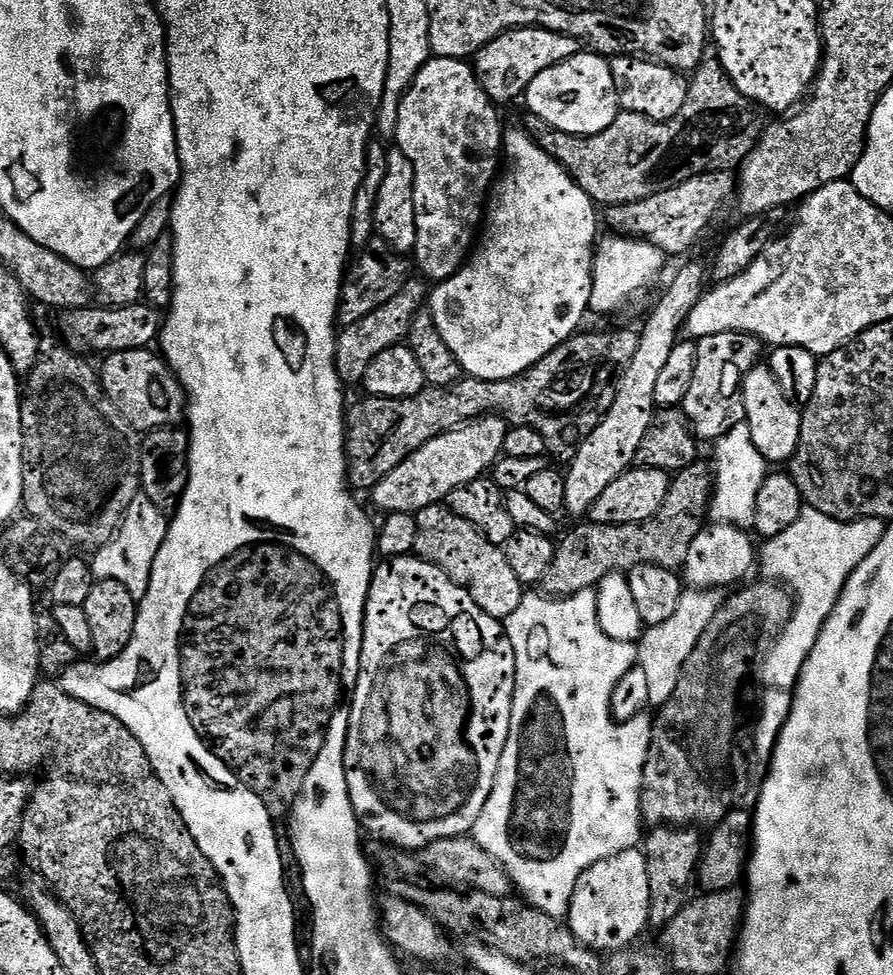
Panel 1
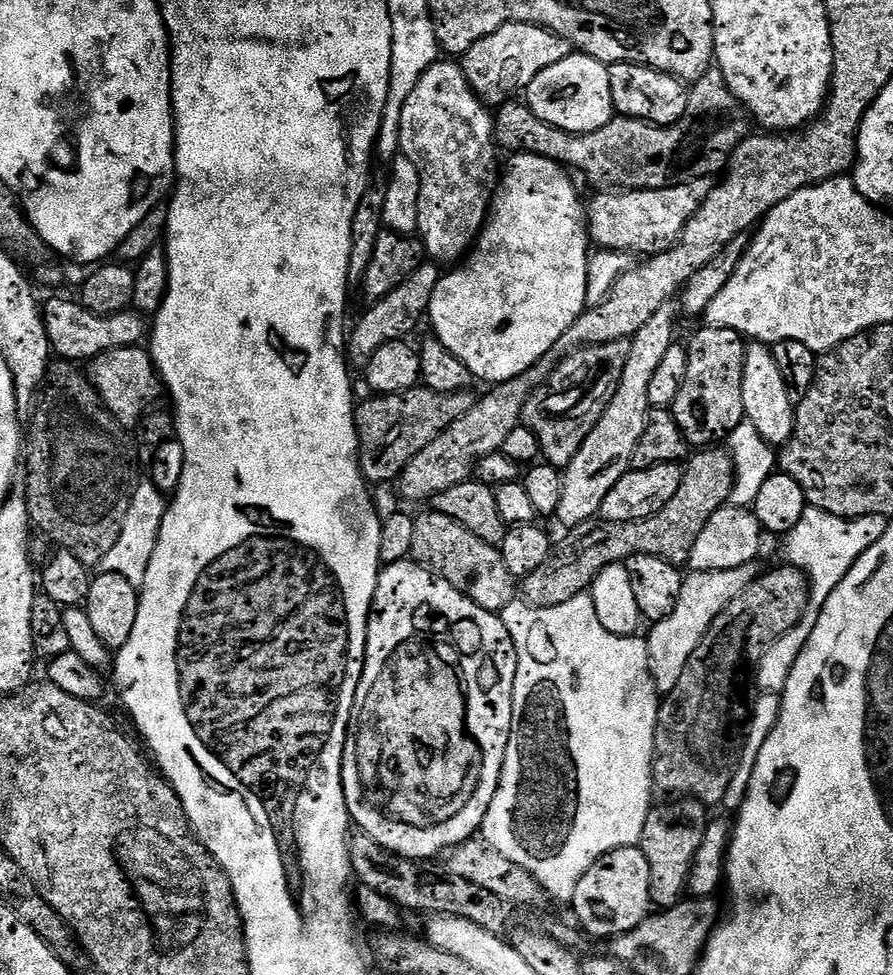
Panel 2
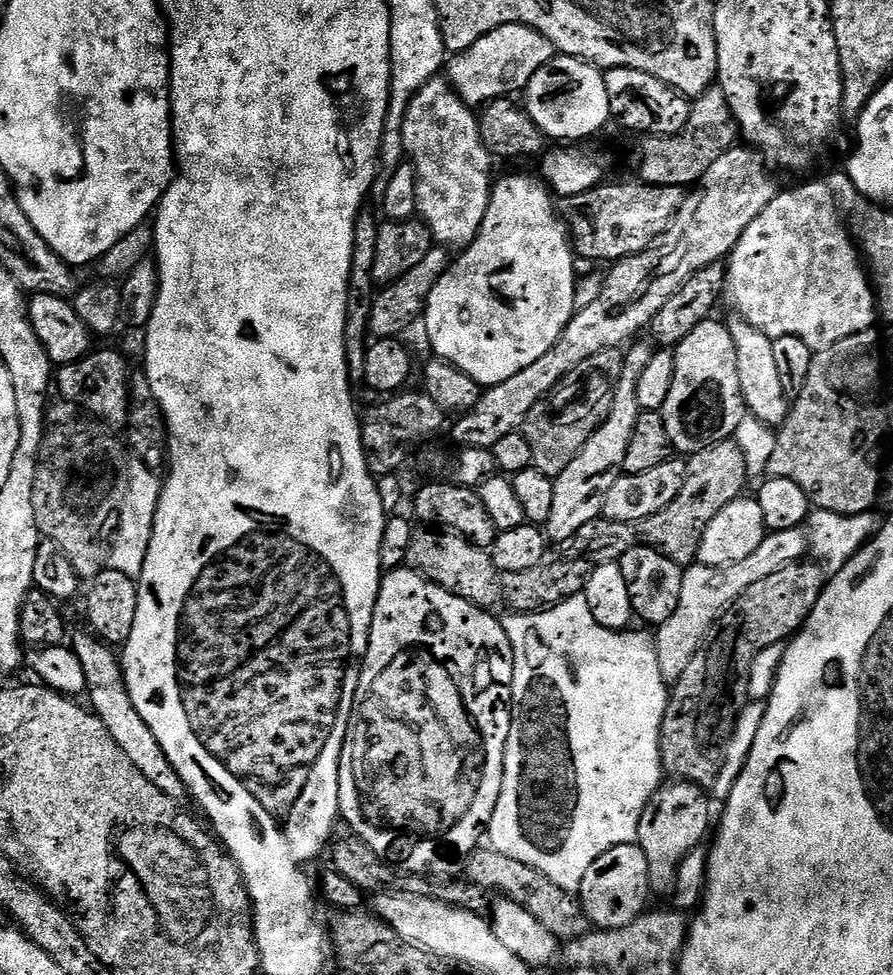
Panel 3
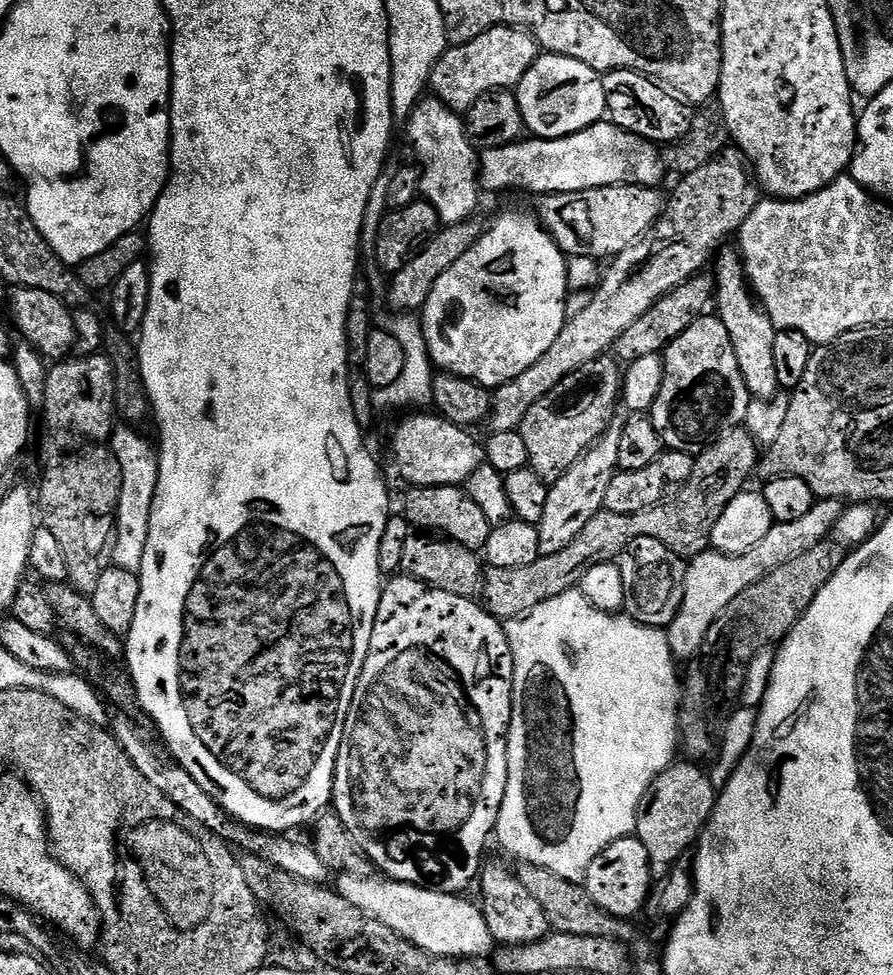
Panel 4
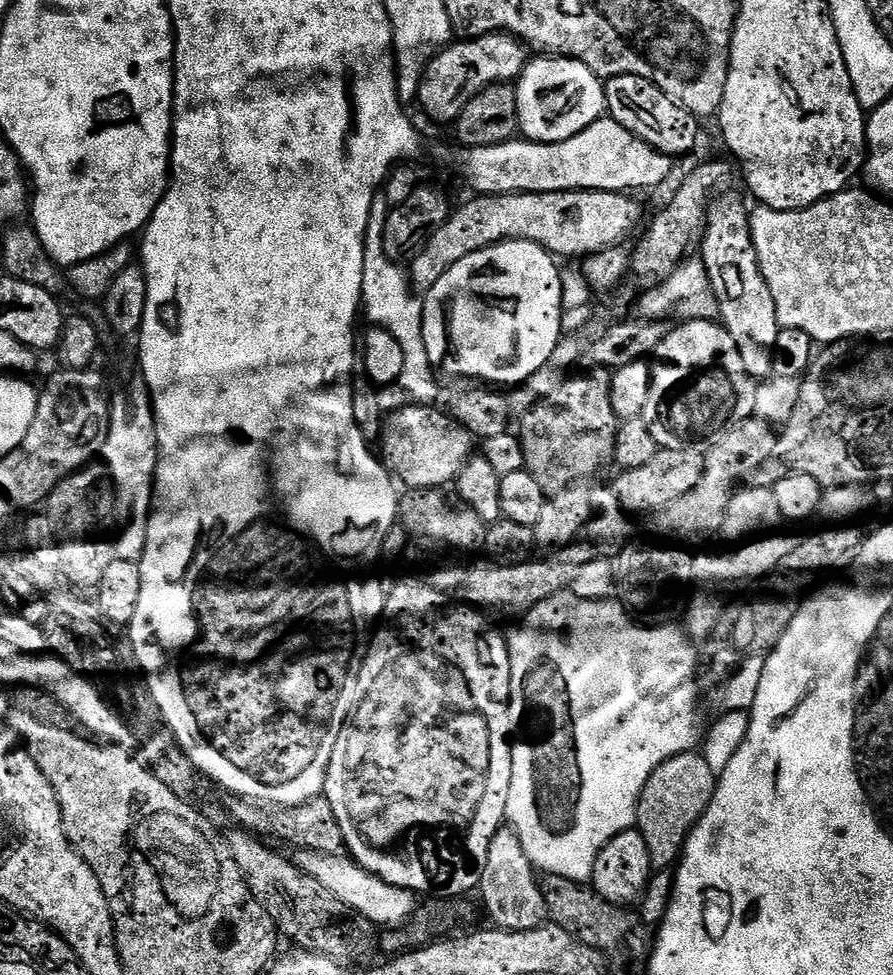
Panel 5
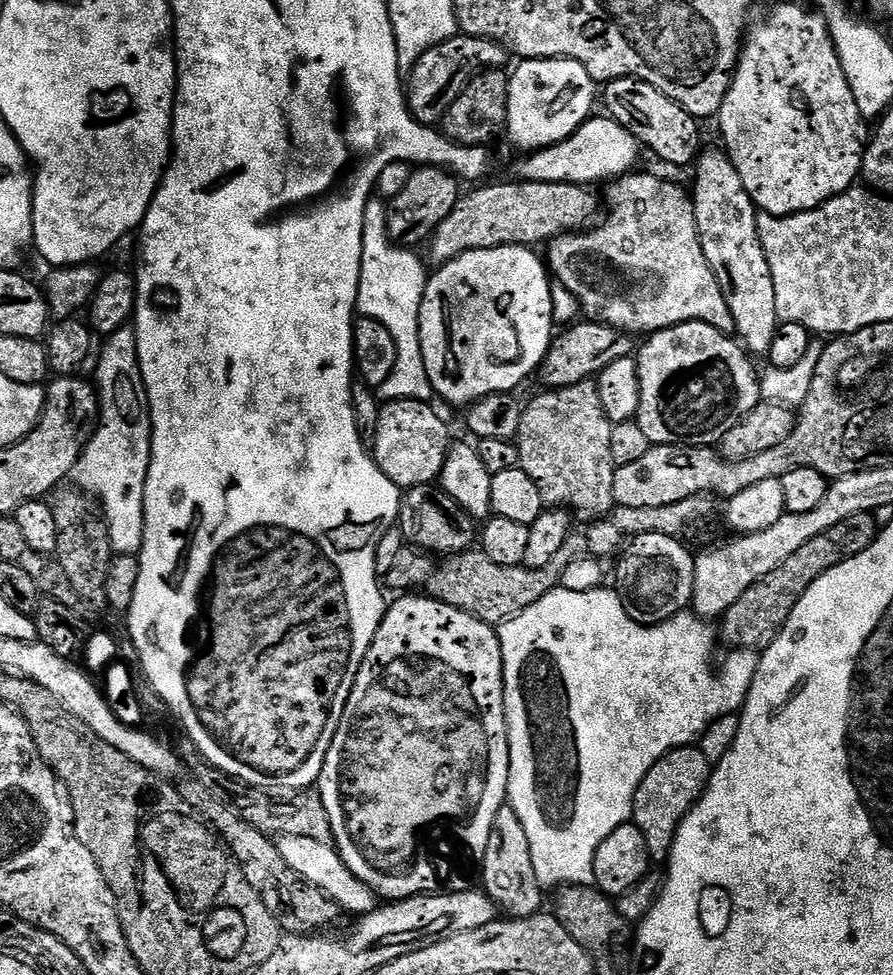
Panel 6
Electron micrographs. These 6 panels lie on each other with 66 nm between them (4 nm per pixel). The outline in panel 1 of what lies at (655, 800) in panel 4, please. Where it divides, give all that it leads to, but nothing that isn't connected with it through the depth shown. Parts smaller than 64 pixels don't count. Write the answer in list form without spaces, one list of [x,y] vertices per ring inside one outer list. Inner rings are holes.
[[[656,826],[647,833],[642,844],[646,866],[650,874],[650,914],[648,923],[662,930],[688,904],[693,895],[692,884],[697,883],[702,851],[702,836],[692,826]],[[648,840],[648,841],[647,841]],[[692,892],[692,893],[691,893]]]

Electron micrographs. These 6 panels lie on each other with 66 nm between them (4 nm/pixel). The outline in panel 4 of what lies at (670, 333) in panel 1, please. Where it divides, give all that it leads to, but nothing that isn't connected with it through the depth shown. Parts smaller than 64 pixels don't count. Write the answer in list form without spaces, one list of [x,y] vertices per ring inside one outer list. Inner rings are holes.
[[[613,419],[600,439],[589,448],[588,452],[562,474],[556,483],[551,485],[546,498],[546,510],[542,514],[542,522],[538,526],[538,542],[540,555],[558,554],[558,550],[570,546],[578,533],[586,527],[586,522],[594,518],[604,508],[606,486],[615,478],[618,471],[618,445],[622,438],[623,419]]]

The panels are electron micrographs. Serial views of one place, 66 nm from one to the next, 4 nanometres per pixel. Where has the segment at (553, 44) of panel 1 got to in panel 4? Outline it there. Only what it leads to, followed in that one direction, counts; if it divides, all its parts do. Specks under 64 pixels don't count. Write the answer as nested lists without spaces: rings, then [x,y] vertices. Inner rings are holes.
[[[507,26],[491,28],[482,34],[478,34],[478,38],[474,38],[470,42],[449,46],[444,51],[442,58],[438,58],[438,62],[432,71],[430,92],[431,95],[437,96],[443,104],[450,106],[450,110],[466,114],[470,110],[470,106],[474,106],[474,102],[478,102],[478,98],[482,98],[482,94],[512,90],[519,86],[522,78],[537,59],[538,45],[531,32],[523,28]]]

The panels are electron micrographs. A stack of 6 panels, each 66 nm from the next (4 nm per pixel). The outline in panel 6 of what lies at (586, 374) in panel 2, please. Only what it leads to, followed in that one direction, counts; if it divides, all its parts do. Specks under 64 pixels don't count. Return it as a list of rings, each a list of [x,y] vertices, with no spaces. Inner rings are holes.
[[[595,379],[583,380],[574,386],[566,386],[565,388],[553,388],[551,390],[541,391],[541,396],[536,396],[532,401],[524,404],[524,413],[522,414],[522,422],[518,426],[518,434],[514,441],[518,454],[520,455],[520,468],[526,470],[526,474],[530,474],[530,478],[534,478],[534,482],[538,486],[538,490],[542,490],[542,502],[549,509],[562,508],[571,510],[577,517],[580,516],[584,522],[594,520],[602,520],[613,508],[617,507],[614,498],[614,474],[617,467],[610,458],[610,434],[612,433],[612,421],[609,420],[606,410],[602,410],[602,398],[600,397],[600,385]]]

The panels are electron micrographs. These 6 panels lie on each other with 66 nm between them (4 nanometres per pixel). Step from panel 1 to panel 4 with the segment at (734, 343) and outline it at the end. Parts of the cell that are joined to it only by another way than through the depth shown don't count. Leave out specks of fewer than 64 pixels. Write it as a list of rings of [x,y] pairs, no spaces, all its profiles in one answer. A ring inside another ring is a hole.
[[[705,314],[695,320],[686,334],[678,334],[678,338],[670,342],[662,359],[662,388],[658,390],[650,415],[665,449],[692,454],[715,440],[725,428],[744,424],[754,397],[746,390],[742,370],[738,370],[734,342],[730,342],[730,334],[719,318]]]

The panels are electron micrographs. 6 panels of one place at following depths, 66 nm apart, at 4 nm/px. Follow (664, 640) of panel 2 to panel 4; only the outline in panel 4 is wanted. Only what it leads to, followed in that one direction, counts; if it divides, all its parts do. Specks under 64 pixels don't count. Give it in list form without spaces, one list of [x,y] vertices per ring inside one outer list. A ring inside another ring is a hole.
[[[817,499],[810,514],[804,515],[803,518],[797,518],[794,522],[773,523],[770,534],[766,534],[766,538],[762,538],[758,546],[746,550],[746,554],[727,556],[709,550],[691,557],[687,561],[682,606],[674,622],[666,629],[670,650],[677,661],[688,662],[699,656],[710,626],[714,626],[714,622],[723,614],[726,606],[730,606],[730,602],[734,602],[734,598],[738,598],[742,590],[766,578],[770,570],[778,570],[778,566],[790,562],[790,558],[798,558],[798,554],[806,554],[806,550],[810,550],[814,545],[825,543],[833,533],[841,511],[841,501]]]

